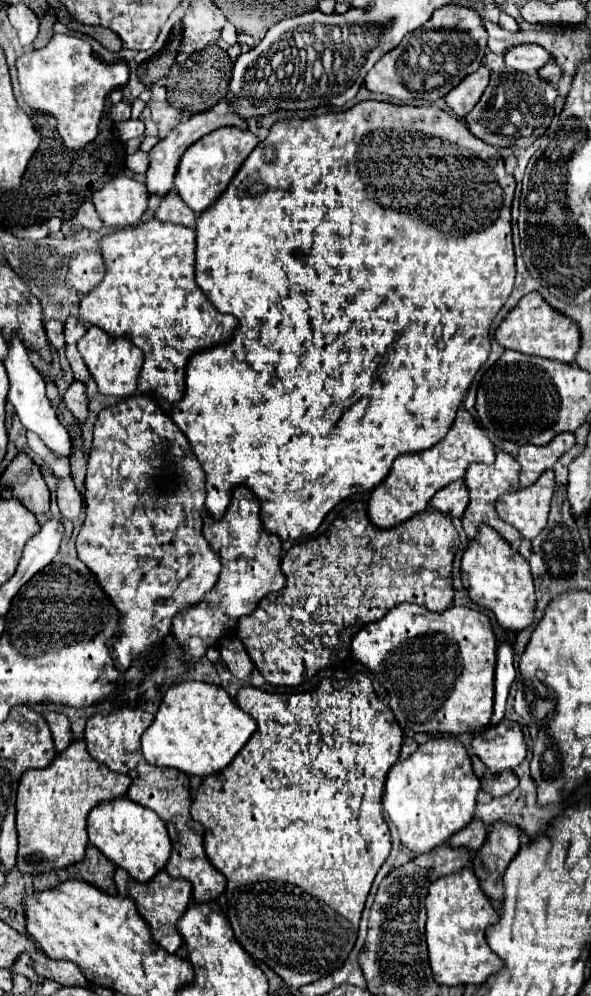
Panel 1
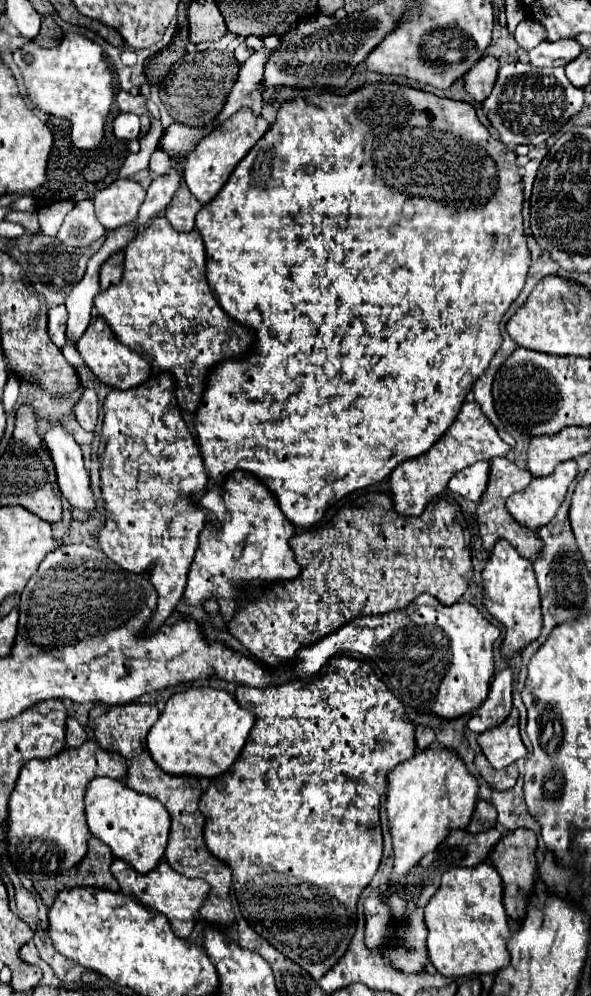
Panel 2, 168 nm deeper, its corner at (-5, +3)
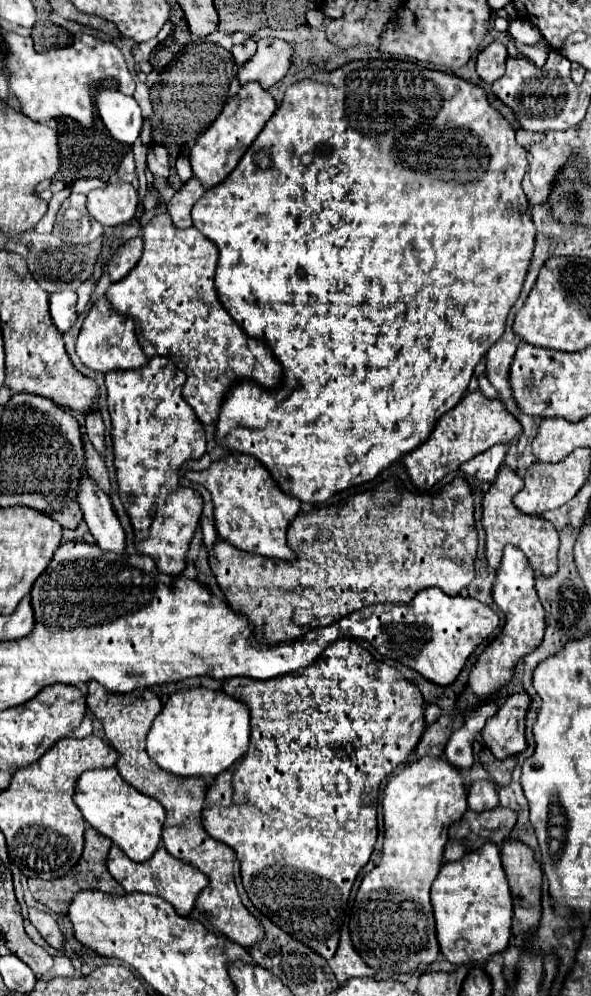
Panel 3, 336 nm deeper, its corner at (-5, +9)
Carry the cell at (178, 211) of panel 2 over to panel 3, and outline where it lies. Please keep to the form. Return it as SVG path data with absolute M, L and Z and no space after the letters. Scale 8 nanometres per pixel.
M191 177L187 183L183 183L183 187L167 203L167 211L179 229L187 229L193 225L191 207L203 197L203 193L205 193L205 189L199 185L199 181L195 181L195 177Z

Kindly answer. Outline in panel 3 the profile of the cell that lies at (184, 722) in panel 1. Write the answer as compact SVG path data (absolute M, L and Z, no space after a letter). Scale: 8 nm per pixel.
M205 687L173 693L155 717L147 735L149 757L165 771L181 777L215 777L229 769L249 747L249 707L223 691Z

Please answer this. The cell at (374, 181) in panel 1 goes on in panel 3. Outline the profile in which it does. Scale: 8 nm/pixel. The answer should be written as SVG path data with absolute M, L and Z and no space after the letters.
M395 59L351 61L333 73L319 75L321 83L303 79L289 85L279 107L269 91L259 89L255 83L247 83L229 99L211 127L199 135L189 153L193 175L205 189L213 187L193 205L191 215L193 225L219 249L215 273L219 301L245 333L273 345L273 355L283 367L279 387L265 389L255 385L255 381L237 381L231 385L221 403L219 419L215 421L215 441L229 451L259 459L281 491L297 497L301 503L323 503L347 487L367 483L399 457L411 453L411 449L417 449L429 439L439 417L463 399L483 355L503 335L505 319L521 293L535 249L535 223L527 215L527 197L521 189L527 171L525 149L515 141L511 125L489 105L487 93L481 87L455 75L429 71L421 65Z

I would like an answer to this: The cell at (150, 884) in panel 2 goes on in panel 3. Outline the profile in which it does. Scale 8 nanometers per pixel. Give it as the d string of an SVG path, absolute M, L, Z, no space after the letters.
M113 845L111 851L109 851L109 857L107 857L107 867L109 867L109 873L123 885L123 889L127 893L141 891L141 893L157 895L157 897L169 901L181 917L189 917L191 915L191 911L193 911L195 903L197 903L197 897L209 885L209 879L203 873L199 873L191 865L185 865L185 863L177 861L163 847L159 847L149 861L135 863L117 845Z

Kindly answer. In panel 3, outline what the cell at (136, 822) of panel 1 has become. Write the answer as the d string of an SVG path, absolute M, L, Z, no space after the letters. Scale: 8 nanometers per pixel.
M115 767L85 771L77 781L75 803L91 827L109 837L129 859L137 863L147 861L161 845L161 829L165 821L163 805L131 787Z

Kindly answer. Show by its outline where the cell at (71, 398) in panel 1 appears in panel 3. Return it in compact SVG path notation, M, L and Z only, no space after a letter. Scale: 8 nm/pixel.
M91 409L91 413L85 415L85 431L87 431L87 437L91 439L91 443L95 445L95 449L103 455L103 437L105 437L105 425L103 425L103 419L99 415L97 409Z

